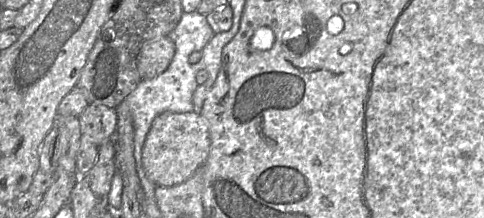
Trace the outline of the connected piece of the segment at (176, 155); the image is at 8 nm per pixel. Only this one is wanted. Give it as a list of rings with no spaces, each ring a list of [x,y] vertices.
[[[163,112],[157,115],[142,149],[142,166],[147,178],[156,186],[180,184],[204,165],[210,151],[207,123],[196,112]]]

